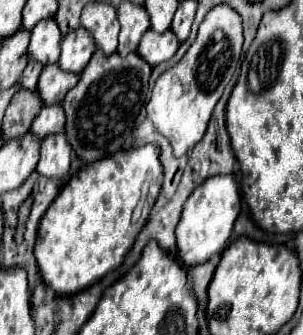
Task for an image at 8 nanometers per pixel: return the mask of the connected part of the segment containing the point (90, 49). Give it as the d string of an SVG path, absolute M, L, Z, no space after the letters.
M83 28L71 30L63 42L61 42L61 56L59 56L59 68L65 72L81 74L85 68L85 62L89 62L91 54L95 52L95 42L89 38L89 32Z

